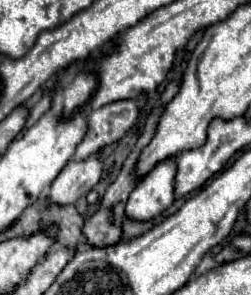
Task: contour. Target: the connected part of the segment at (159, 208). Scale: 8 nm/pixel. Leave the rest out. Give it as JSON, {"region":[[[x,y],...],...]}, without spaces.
{"region":[[[160,162],[142,182],[132,190],[126,202],[126,218],[146,222],[160,216],[174,202],[174,174],[176,164]]]}

